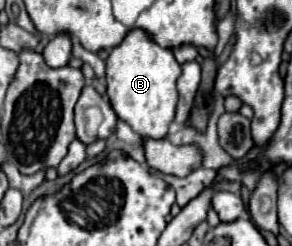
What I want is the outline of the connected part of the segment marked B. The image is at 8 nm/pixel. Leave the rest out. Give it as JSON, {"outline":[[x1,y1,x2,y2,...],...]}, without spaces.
{"outline":[[129,30,125,40,111,50,107,62,107,96,111,100,111,106,115,110,115,114,125,120,137,134,141,134,143,138,165,138,169,124,175,118,175,106,177,106,177,88,175,82,181,76,181,66,175,60,173,52,169,48,161,48,159,44,155,44,151,38,147,38,147,34,143,30]]}

